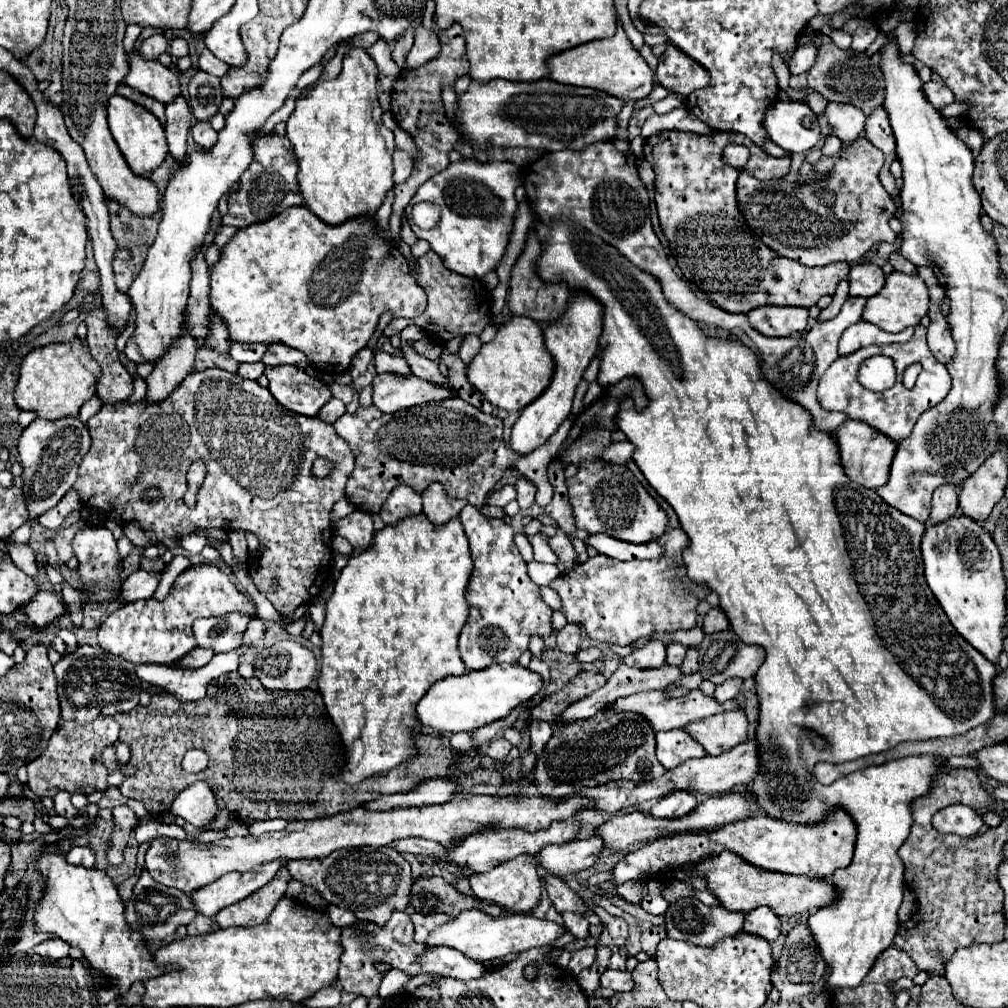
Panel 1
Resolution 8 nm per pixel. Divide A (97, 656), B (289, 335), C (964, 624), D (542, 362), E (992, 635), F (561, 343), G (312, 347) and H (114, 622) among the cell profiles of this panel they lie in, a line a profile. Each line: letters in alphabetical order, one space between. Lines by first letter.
A
B G
C E
D
F
H

